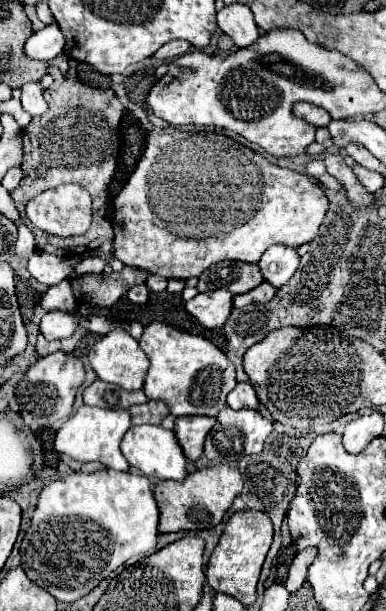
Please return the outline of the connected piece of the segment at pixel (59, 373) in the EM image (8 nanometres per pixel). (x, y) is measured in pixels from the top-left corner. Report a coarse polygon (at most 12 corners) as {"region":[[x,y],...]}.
{"region":[[56,351],[16,389],[30,429],[58,429],[72,413],[84,365]]}

